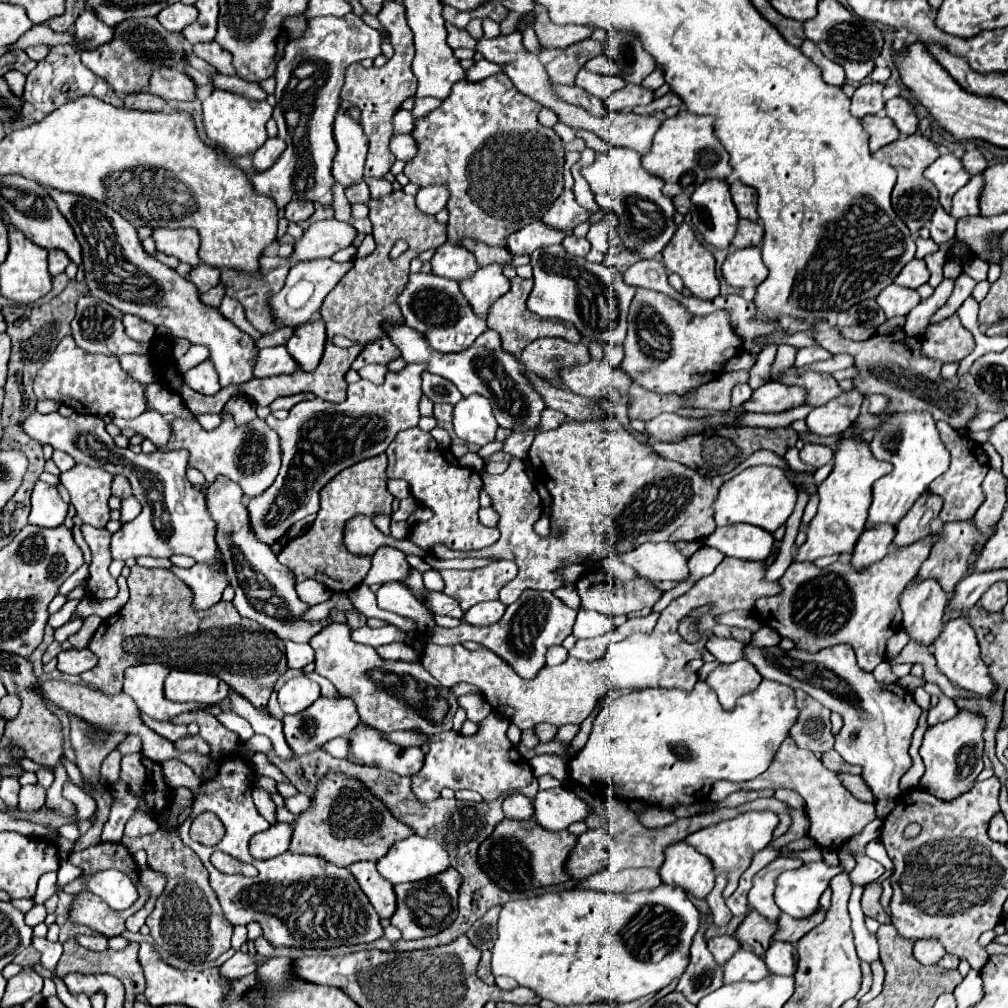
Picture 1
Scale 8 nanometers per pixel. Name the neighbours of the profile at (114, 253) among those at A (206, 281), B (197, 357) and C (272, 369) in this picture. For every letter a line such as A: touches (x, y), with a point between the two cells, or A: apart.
A: touches (194, 285)
B: touches (204, 345)
C: touches (254, 364)

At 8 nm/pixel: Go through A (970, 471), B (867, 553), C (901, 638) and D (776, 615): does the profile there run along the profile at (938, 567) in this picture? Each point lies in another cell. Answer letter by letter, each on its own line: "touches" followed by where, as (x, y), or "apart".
A: touches (958, 521)
B: apart
C: apart
D: touches (927, 557)

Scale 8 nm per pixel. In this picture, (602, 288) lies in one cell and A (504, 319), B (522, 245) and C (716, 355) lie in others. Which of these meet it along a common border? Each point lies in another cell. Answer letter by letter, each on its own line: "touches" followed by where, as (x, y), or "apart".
A: touches (549, 318)
B: touches (545, 246)
C: touches (627, 316)

